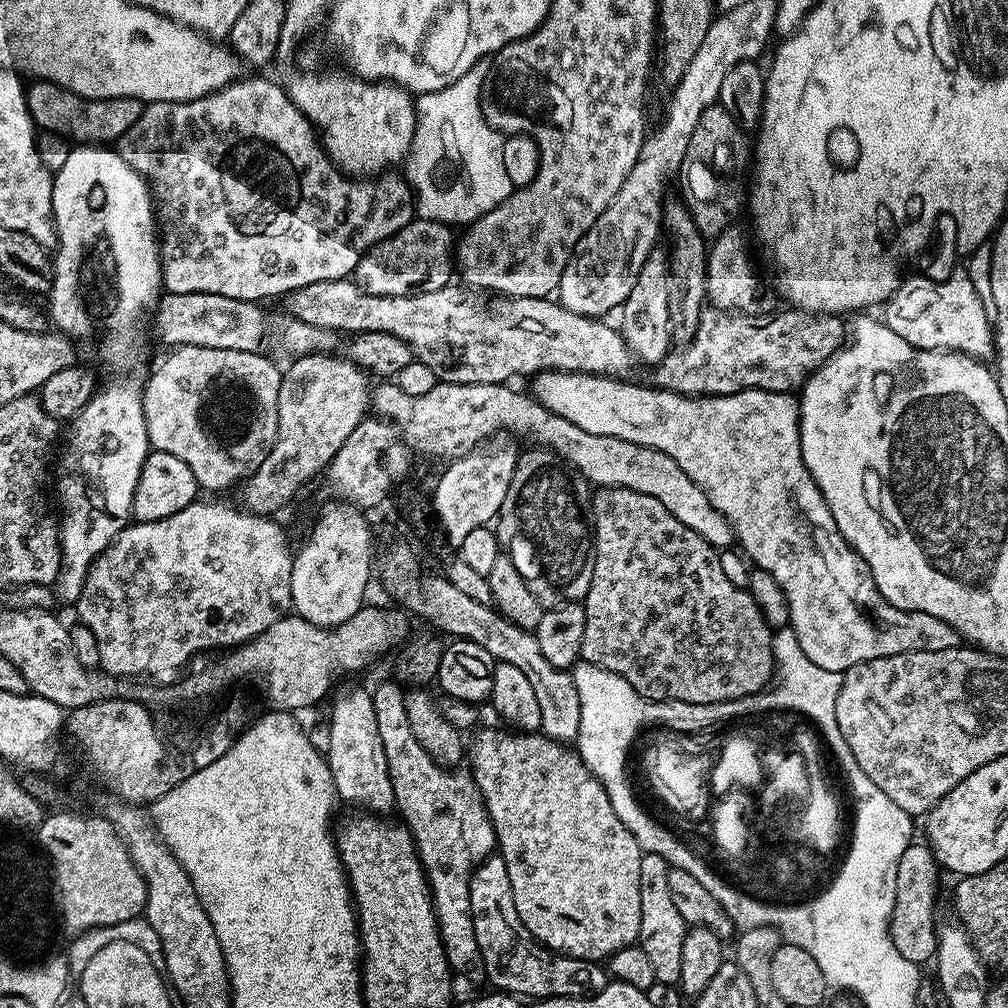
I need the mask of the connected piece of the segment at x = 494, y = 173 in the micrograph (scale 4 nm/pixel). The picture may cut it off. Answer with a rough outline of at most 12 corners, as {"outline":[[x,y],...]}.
{"outline":[[487,63],[415,97],[415,215],[467,226],[514,191]]}

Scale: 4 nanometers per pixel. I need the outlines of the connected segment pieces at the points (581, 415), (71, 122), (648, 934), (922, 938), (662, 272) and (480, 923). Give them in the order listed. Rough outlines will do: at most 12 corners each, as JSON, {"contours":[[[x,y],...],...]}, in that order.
{"contours":[[[589,372],[531,391],[669,455],[843,674],[961,647],[894,607],[802,462],[800,401]],[[49,80],[26,95],[37,129],[84,146],[119,140],[144,113]],[[662,854],[640,857],[638,947],[657,981],[679,985],[686,924]],[[924,842],[896,866],[888,934],[917,966],[936,954],[936,858]],[[657,246],[619,309],[633,357],[655,366],[673,347],[669,253]],[[506,862],[468,886],[482,972],[520,998],[592,994],[599,963],[557,954],[518,918]]]}

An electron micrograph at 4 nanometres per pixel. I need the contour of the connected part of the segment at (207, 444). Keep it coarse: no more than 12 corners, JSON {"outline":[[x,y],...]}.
{"outline":[[176,346],[142,391],[149,445],[220,494],[278,434],[267,355]]}

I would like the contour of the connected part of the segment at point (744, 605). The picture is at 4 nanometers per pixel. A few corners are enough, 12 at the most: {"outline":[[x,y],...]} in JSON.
{"outline":[[597,487],[580,660],[648,700],[769,687],[774,629],[656,498]]}

